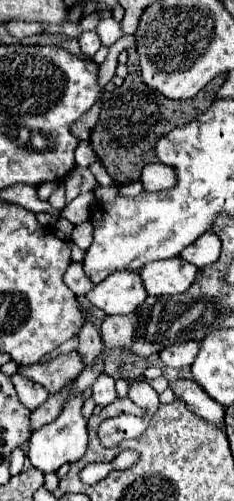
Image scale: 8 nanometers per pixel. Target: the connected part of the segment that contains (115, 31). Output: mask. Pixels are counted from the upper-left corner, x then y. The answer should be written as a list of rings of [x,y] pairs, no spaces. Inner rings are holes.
[[[109,17],[109,19],[101,19],[97,25],[97,35],[101,37],[103,45],[113,45],[123,33],[121,33],[121,25]]]

